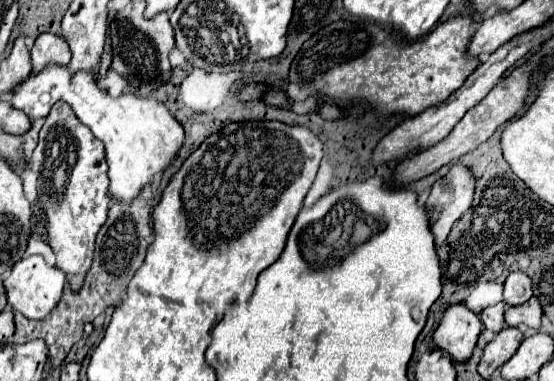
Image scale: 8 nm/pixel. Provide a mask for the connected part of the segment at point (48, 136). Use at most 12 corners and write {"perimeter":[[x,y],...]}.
{"perimeter":[[66,102],[30,168],[72,288],[108,212],[104,144]]}

